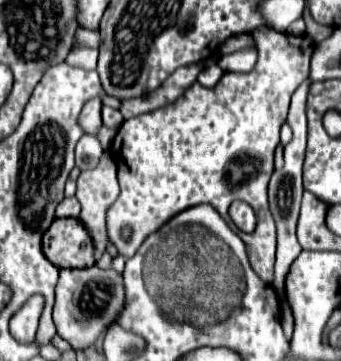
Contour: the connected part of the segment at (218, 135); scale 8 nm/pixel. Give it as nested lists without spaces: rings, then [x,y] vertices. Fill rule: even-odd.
[[[289,35],[289,45],[291,47],[287,49],[295,49],[297,53],[261,49],[257,51],[259,59],[251,73],[225,73],[221,81],[211,89],[205,89],[195,81],[177,101],[161,109],[155,109],[151,113],[123,121],[109,149],[119,169],[121,195],[115,201],[115,205],[111,205],[111,209],[107,211],[109,239],[123,257],[133,257],[141,247],[141,243],[151,233],[155,233],[165,221],[199,203],[211,203],[219,211],[219,215],[227,223],[231,223],[227,217],[227,209],[235,199],[241,199],[253,207],[257,215],[257,229],[253,233],[241,233],[235,225],[229,227],[247,245],[247,257],[255,273],[265,283],[273,281],[275,221],[267,205],[267,183],[273,173],[273,151],[279,145],[279,129],[283,125],[283,117],[287,117],[289,99],[293,91],[307,79],[309,59],[313,53],[313,39],[309,35],[303,37]],[[125,225],[133,229],[131,241],[121,239],[121,227]]]

